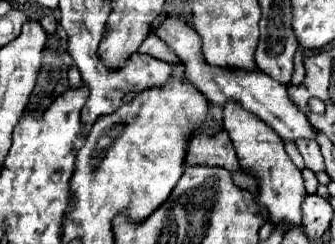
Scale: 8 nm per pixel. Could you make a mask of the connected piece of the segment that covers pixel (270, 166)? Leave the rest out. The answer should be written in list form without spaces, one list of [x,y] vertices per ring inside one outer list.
[[[233,102],[225,104],[225,108],[223,108],[223,126],[229,132],[235,152],[239,156],[239,164],[245,170],[249,170],[253,174],[253,160],[259,160],[255,166],[255,174],[259,176],[259,182],[261,182],[257,202],[269,210],[269,220],[275,224],[281,220],[287,220],[289,224],[299,224],[301,222],[301,204],[303,204],[307,192],[303,186],[301,170],[291,162],[291,158],[283,150],[283,140],[263,120],[259,120],[257,116],[239,108],[239,104],[233,104]]]

